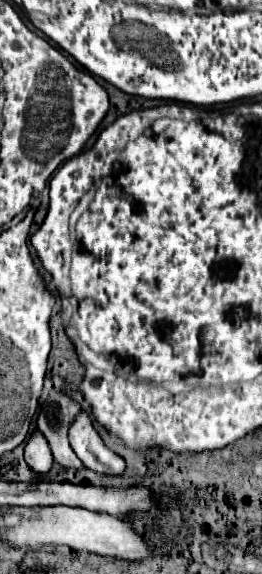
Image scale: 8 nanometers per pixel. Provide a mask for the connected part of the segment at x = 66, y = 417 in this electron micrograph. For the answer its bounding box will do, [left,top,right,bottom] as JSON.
[38,390,84,468]

